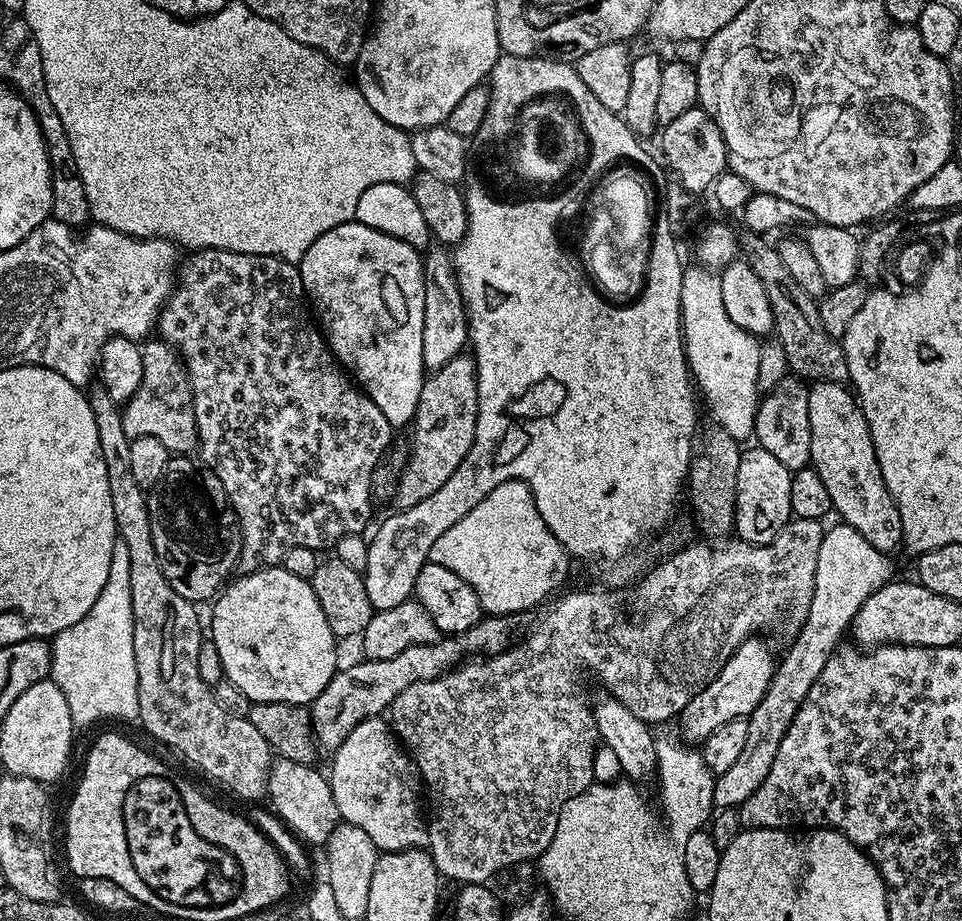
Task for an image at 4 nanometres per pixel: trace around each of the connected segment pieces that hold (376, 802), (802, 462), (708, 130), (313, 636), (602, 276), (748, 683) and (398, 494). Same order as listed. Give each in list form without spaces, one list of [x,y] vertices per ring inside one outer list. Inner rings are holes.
[[[371,716],[358,722],[342,746],[336,748],[331,760],[330,783],[343,823],[366,830],[370,842],[374,842],[381,853],[423,849],[427,845],[426,816],[420,813],[422,796],[416,793],[418,773],[387,719]]]
[[[789,374],[774,390],[765,393],[757,405],[754,430],[757,445],[778,458],[791,472],[807,467],[812,459],[808,389],[805,381]]]
[[[699,106],[686,110],[686,114],[674,118],[674,122],[663,125],[659,136],[660,148],[664,151],[662,160],[667,171],[671,175],[673,172],[676,175],[675,183],[690,193],[707,193],[713,182],[728,168],[728,151],[722,130],[718,130],[712,115]]]
[[[283,566],[237,575],[215,597],[212,606],[210,639],[218,650],[218,658],[222,658],[224,679],[234,682],[234,686],[242,690],[248,701],[258,704],[286,702],[308,706],[318,698],[318,694],[322,694],[322,690],[336,675],[338,638],[327,624],[326,614],[322,614],[322,606],[318,606],[318,598],[314,598],[311,583],[290,574],[290,570]]]
[[[618,164],[607,169],[593,189],[594,206],[582,236],[580,260],[589,279],[611,303],[631,303],[643,291],[656,221],[653,184],[640,169]]]
[[[760,638],[743,640],[718,675],[710,683],[693,691],[684,701],[684,709],[678,717],[678,725],[680,724],[681,730],[684,731],[683,739],[689,745],[699,746],[706,738],[710,738],[714,726],[722,726],[725,722],[730,722],[730,718],[748,717],[766,694],[771,684],[773,669],[772,652]]]
[[[471,355],[455,356],[446,366],[435,369],[425,379],[422,394],[418,398],[416,418],[410,425],[412,449],[408,460],[403,461],[400,479],[394,489],[394,500],[401,509],[418,506],[422,498],[430,498],[434,490],[458,470],[458,462],[466,458],[474,442],[474,430],[478,418],[478,382],[476,381],[476,361]]]

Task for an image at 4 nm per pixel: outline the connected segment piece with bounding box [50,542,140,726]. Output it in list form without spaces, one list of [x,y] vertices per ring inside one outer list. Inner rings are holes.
[[[119,542],[114,546],[114,554],[110,558],[110,574],[106,577],[106,586],[102,586],[102,594],[98,594],[98,602],[90,606],[90,614],[82,618],[82,622],[74,622],[66,630],[62,630],[57,636],[51,637],[50,647],[52,649],[52,670],[50,679],[56,683],[58,690],[66,694],[66,706],[70,706],[70,718],[73,725],[92,724],[95,720],[133,720],[140,715],[138,710],[138,670],[134,662],[134,606],[130,598],[130,554],[126,552],[126,546]]]

